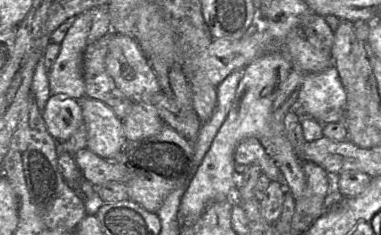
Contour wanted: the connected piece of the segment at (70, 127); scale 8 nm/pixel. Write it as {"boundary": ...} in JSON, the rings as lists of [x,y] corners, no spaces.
{"boundary":[[[51,96],[42,112],[50,135],[57,142],[65,142],[84,123],[78,100],[65,96]]]}

